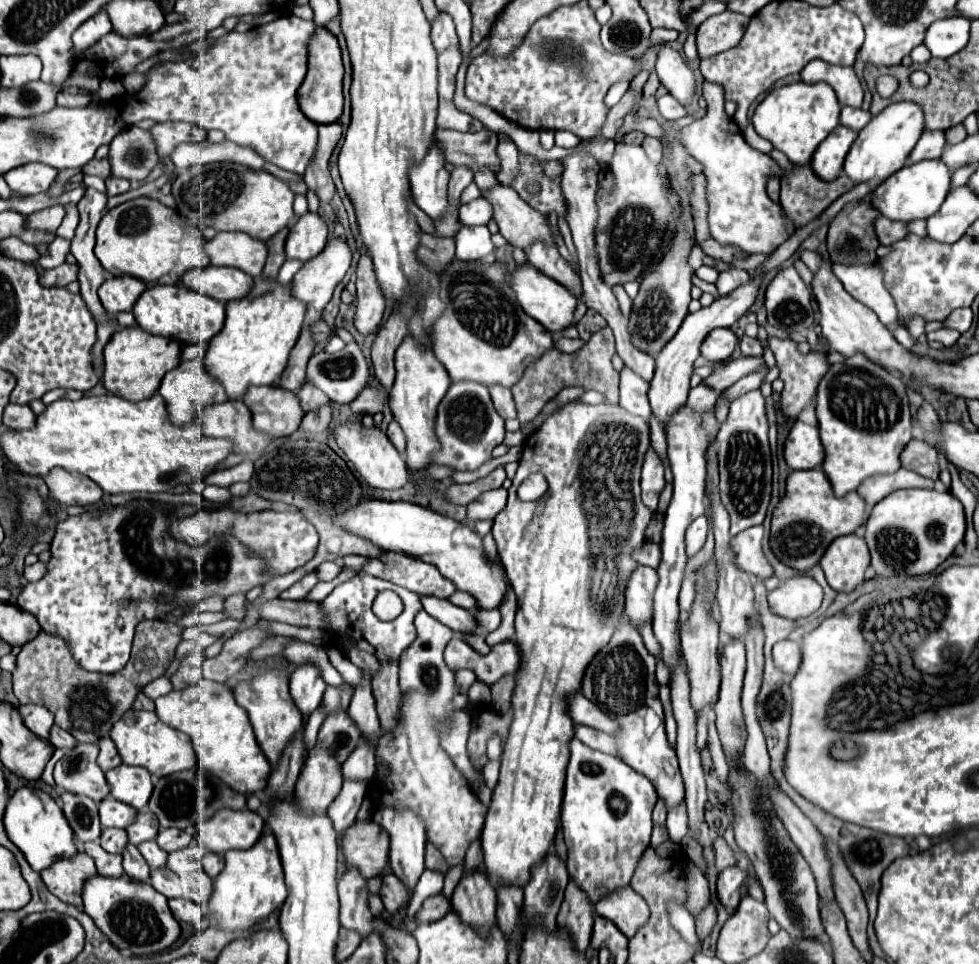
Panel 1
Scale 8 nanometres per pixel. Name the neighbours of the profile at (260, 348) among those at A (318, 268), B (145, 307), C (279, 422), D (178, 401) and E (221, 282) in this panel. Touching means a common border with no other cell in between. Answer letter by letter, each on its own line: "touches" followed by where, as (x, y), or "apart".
A: touches (298, 298)
B: touches (222, 325)
C: touches (256, 385)
D: touches (212, 375)
E: touches (243, 296)

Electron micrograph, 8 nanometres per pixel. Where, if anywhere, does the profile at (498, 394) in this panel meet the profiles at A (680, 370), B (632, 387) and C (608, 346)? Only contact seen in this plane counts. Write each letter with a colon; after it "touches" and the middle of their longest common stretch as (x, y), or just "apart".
A: apart
B: apart
C: touches (513, 401)

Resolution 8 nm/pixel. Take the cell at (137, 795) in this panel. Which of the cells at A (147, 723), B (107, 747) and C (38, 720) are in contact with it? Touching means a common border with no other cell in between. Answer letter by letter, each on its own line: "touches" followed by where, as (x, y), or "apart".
A: touches (137, 765)
B: touches (113, 768)
C: apart

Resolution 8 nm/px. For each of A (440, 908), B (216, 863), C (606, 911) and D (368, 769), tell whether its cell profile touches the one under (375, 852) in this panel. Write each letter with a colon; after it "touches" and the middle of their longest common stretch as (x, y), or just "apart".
A: apart
B: apart
C: apart
D: apart

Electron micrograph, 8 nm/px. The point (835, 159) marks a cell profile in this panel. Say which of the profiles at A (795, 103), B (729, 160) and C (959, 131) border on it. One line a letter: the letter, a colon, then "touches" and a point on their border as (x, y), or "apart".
A: touches (821, 142)
B: apart
C: apart

